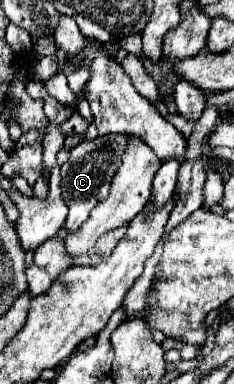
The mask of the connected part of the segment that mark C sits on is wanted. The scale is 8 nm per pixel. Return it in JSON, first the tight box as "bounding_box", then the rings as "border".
{"bounding_box":[61,134,129,232],"border":[[[105,134],[97,140],[83,140],[77,146],[69,148],[69,160],[61,166],[61,196],[69,208],[67,230],[73,232],[81,226],[97,202],[101,202],[111,188],[111,180],[121,166],[125,146],[129,144],[129,134]]]}

